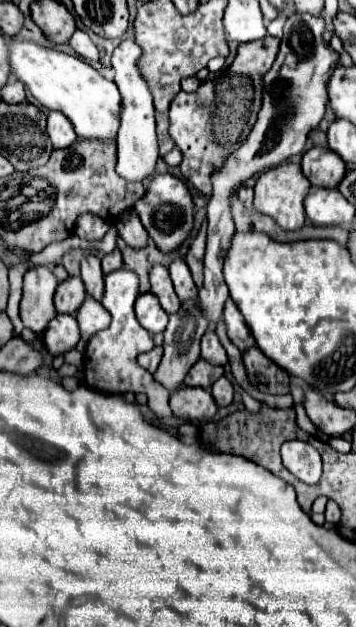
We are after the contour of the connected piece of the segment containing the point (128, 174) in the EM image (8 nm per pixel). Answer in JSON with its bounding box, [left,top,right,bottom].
[112,39,158,181]

